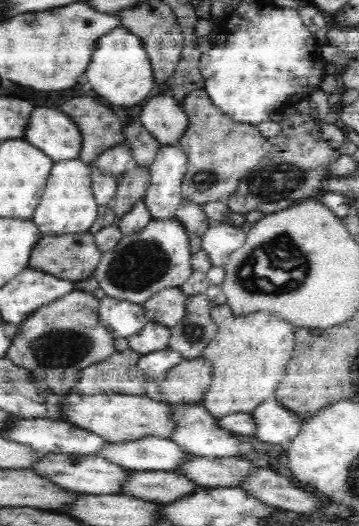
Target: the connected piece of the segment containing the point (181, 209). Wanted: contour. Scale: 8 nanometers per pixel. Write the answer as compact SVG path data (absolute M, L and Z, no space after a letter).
M183 200L177 208L174 218L188 230L192 254L202 250L202 236L207 232L207 228L213 224L212 220L205 214L204 207L199 203Z

